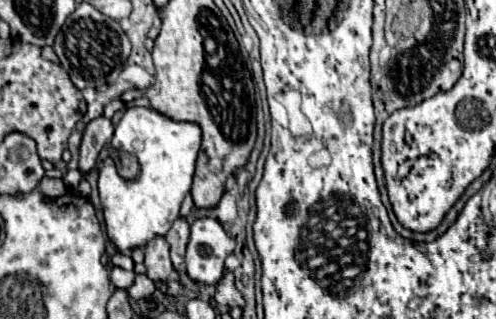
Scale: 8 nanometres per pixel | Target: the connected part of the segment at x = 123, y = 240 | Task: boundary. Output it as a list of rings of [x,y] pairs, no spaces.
[[[129,107],[129,109],[125,109],[121,121],[115,125],[111,147],[117,151],[127,151],[127,153],[135,155],[141,171],[135,179],[123,179],[117,173],[113,159],[105,159],[101,163],[101,169],[99,169],[99,197],[101,197],[101,205],[103,205],[107,235],[117,245],[117,249],[121,253],[127,255],[135,247],[145,247],[153,237],[167,235],[167,231],[171,229],[171,223],[179,217],[183,197],[191,189],[195,159],[197,159],[197,153],[201,147],[201,140],[201,127],[197,123],[173,121],[173,119],[165,117],[163,113],[151,109],[151,107]]]

